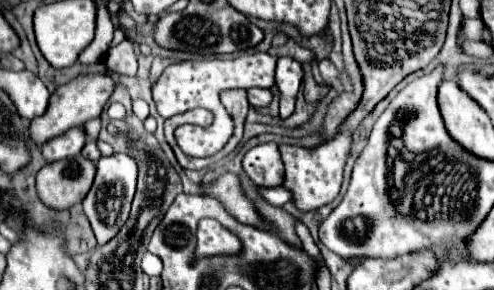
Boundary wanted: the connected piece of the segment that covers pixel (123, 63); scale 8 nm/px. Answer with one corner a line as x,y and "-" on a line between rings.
125,38
121,44
109,48
105,64
107,64
107,70
111,70
111,72
119,72
125,76
136,76
138,62
133,54
133,40

